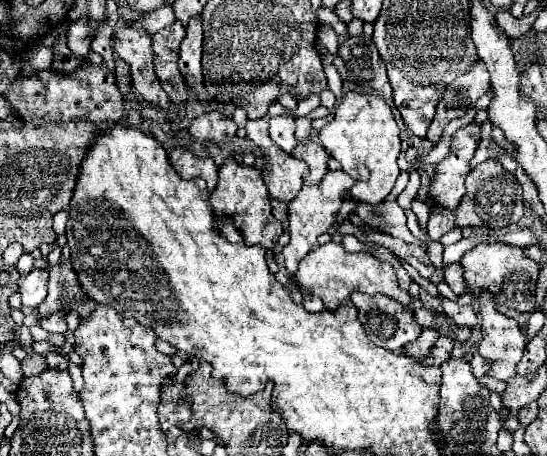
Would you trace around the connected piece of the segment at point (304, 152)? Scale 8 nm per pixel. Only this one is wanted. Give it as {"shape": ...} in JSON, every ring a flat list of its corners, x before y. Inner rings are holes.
{"shape":[[306,141,306,145,300,145,296,143,294,151,292,151,292,157,296,159,302,159,308,166,308,175,306,175,306,183,304,185,310,186,319,183,326,171,328,171,328,153,326,149,312,141]]}

